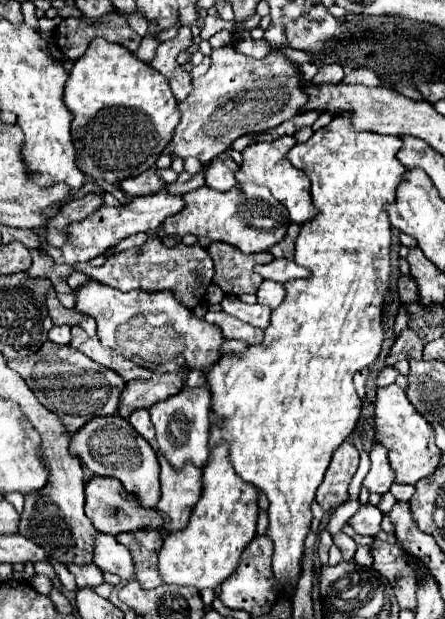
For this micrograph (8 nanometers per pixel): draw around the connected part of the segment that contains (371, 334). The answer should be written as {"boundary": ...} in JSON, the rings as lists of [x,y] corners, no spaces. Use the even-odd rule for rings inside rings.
{"boundary":[[[333,118],[325,128],[317,130],[307,142],[297,144],[291,152],[289,152],[289,160],[295,168],[303,170],[309,178],[311,178],[311,192],[313,192],[313,204],[319,210],[315,218],[307,220],[305,224],[301,224],[301,232],[295,240],[295,262],[309,268],[311,276],[305,280],[289,280],[285,282],[285,300],[281,302],[279,308],[275,308],[271,312],[271,324],[265,330],[265,336],[259,344],[253,344],[245,354],[227,354],[219,360],[217,366],[213,366],[213,370],[207,376],[207,386],[211,390],[211,410],[219,416],[219,422],[215,426],[211,426],[211,438],[209,438],[209,446],[213,448],[219,440],[225,440],[229,444],[229,460],[235,468],[235,472],[245,480],[251,482],[253,486],[257,486],[259,490],[265,492],[265,496],[269,498],[269,530],[267,534],[271,536],[273,544],[275,544],[275,554],[273,554],[273,572],[275,578],[279,580],[281,586],[285,586],[289,580],[297,580],[301,576],[301,554],[303,554],[303,542],[305,536],[309,534],[309,524],[311,524],[311,510],[309,504],[315,500],[315,492],[319,488],[319,484],[323,482],[325,470],[331,462],[333,452],[347,440],[347,436],[355,430],[359,414],[361,414],[361,398],[355,392],[353,386],[353,374],[361,368],[367,368],[379,354],[381,344],[383,344],[383,328],[381,328],[381,304],[383,298],[387,296],[389,290],[389,252],[391,252],[391,224],[389,224],[389,216],[385,212],[385,206],[391,204],[395,200],[395,190],[397,190],[397,182],[401,178],[401,174],[405,172],[405,168],[399,164],[397,160],[397,152],[401,148],[401,140],[397,140],[395,136],[381,136],[381,134],[373,134],[373,132],[357,132],[351,124],[349,118]]]}

